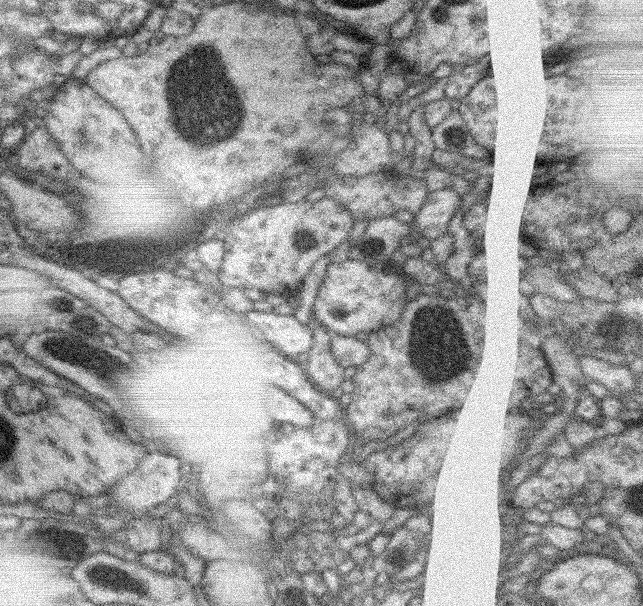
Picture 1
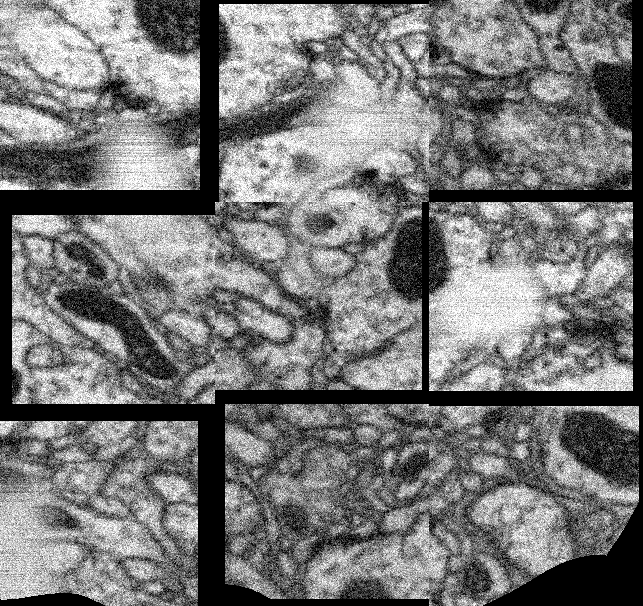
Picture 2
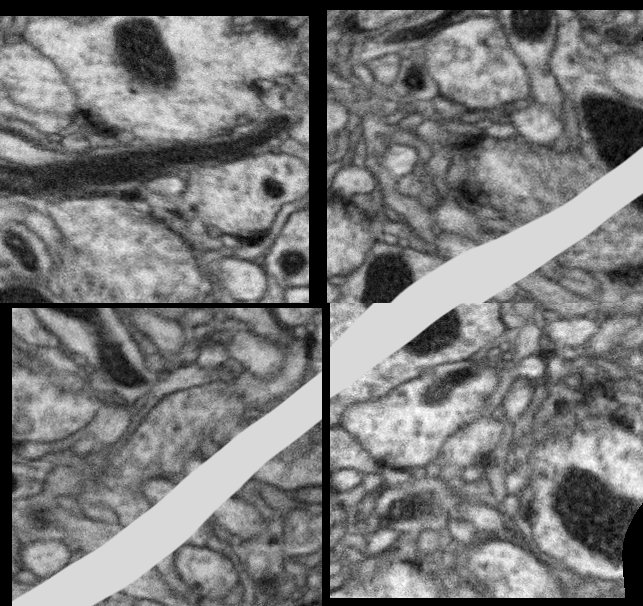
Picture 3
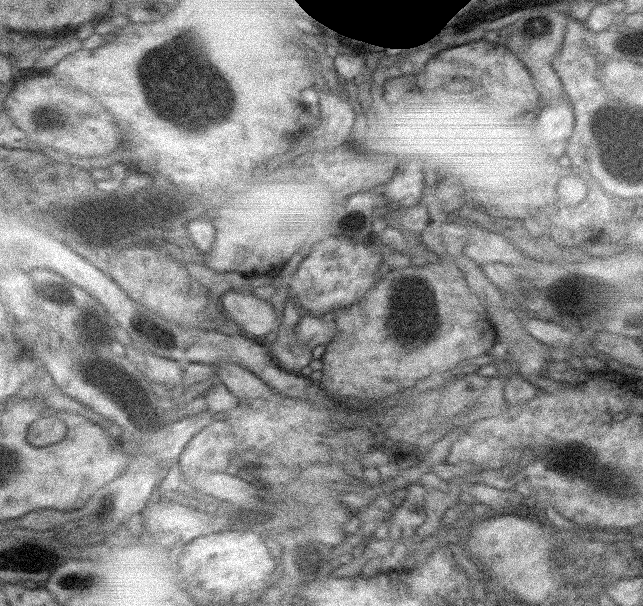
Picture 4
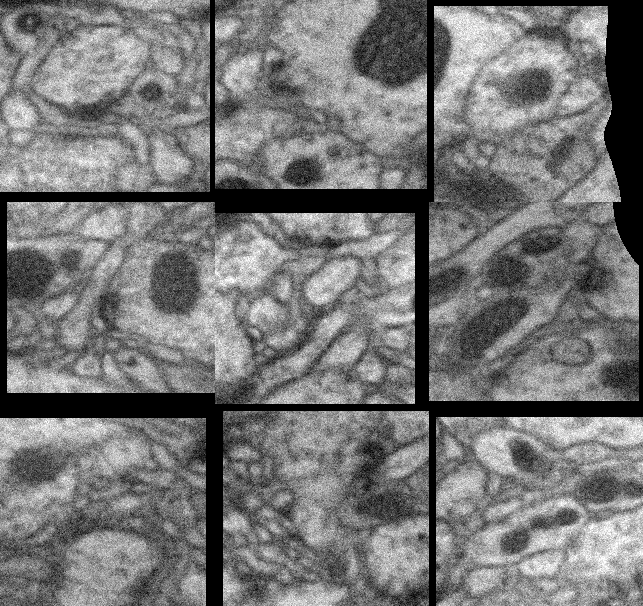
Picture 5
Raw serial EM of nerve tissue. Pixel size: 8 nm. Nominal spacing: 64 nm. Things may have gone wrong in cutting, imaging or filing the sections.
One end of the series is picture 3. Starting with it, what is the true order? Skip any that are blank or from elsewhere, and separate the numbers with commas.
3, 2, 1, 4, 5

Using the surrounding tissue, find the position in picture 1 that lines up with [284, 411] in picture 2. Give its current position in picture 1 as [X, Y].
[290, 494]

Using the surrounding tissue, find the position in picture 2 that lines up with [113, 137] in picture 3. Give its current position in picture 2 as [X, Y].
[142, 108]

